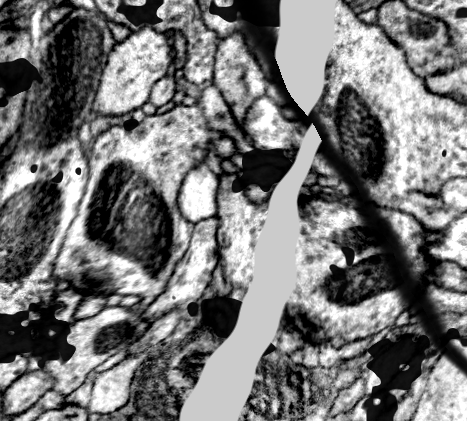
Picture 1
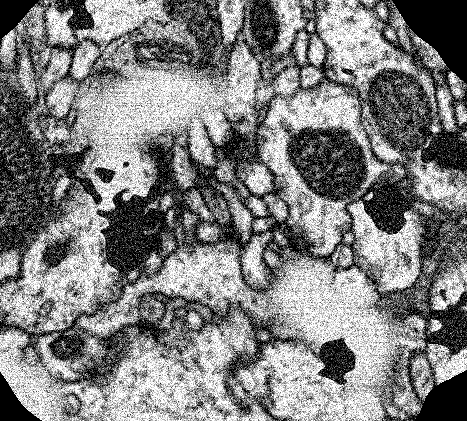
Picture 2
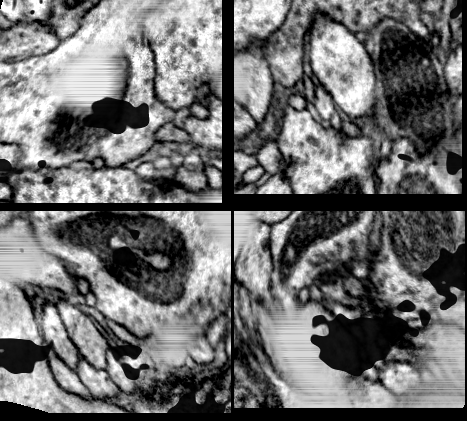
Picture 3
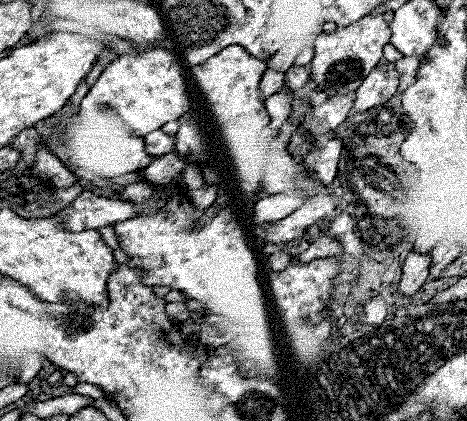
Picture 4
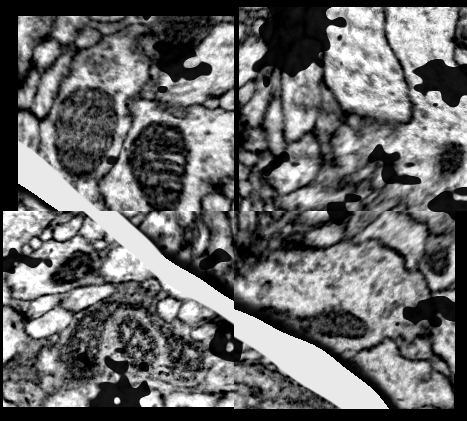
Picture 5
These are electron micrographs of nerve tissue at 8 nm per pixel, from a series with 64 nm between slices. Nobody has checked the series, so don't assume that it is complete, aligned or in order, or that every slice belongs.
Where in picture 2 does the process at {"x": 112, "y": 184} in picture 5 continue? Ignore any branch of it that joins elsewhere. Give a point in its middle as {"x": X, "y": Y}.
{"x": 313, "y": 144}

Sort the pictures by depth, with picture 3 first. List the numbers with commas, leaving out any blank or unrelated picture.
3, 1, 5, 2, 4

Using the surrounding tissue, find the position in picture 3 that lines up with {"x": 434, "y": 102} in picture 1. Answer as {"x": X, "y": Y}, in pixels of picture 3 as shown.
{"x": 39, "y": 60}

